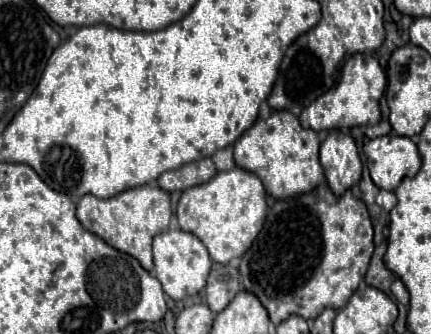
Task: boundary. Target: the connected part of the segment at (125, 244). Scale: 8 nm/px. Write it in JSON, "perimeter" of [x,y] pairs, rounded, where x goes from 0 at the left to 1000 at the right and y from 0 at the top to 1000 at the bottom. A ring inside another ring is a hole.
{"perimeter":[[[327,554],[295,566],[267,590],[230,596],[216,584],[193,584],[179,602],[179,656],[188,674],[234,710],[258,740],[309,763],[323,775],[323,787],[336,805],[355,805],[355,769],[350,769],[350,722],[364,698],[378,698],[392,680],[397,656],[397,608],[392,578],[360,560],[360,554]]]}

